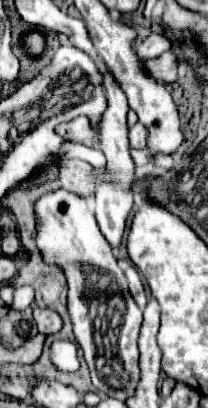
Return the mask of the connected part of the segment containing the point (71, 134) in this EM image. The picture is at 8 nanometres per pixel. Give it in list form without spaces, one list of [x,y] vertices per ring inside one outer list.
[[[80,116],[68,124],[60,124],[58,134],[62,134],[64,138],[70,138],[72,142],[80,142],[84,146],[94,146],[94,130],[86,116]]]

